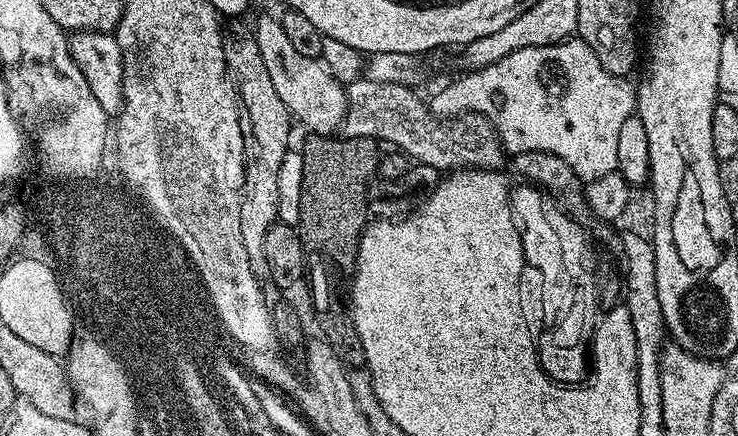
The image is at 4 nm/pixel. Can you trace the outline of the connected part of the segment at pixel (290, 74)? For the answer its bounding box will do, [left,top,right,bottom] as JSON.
[254,14,348,134]

